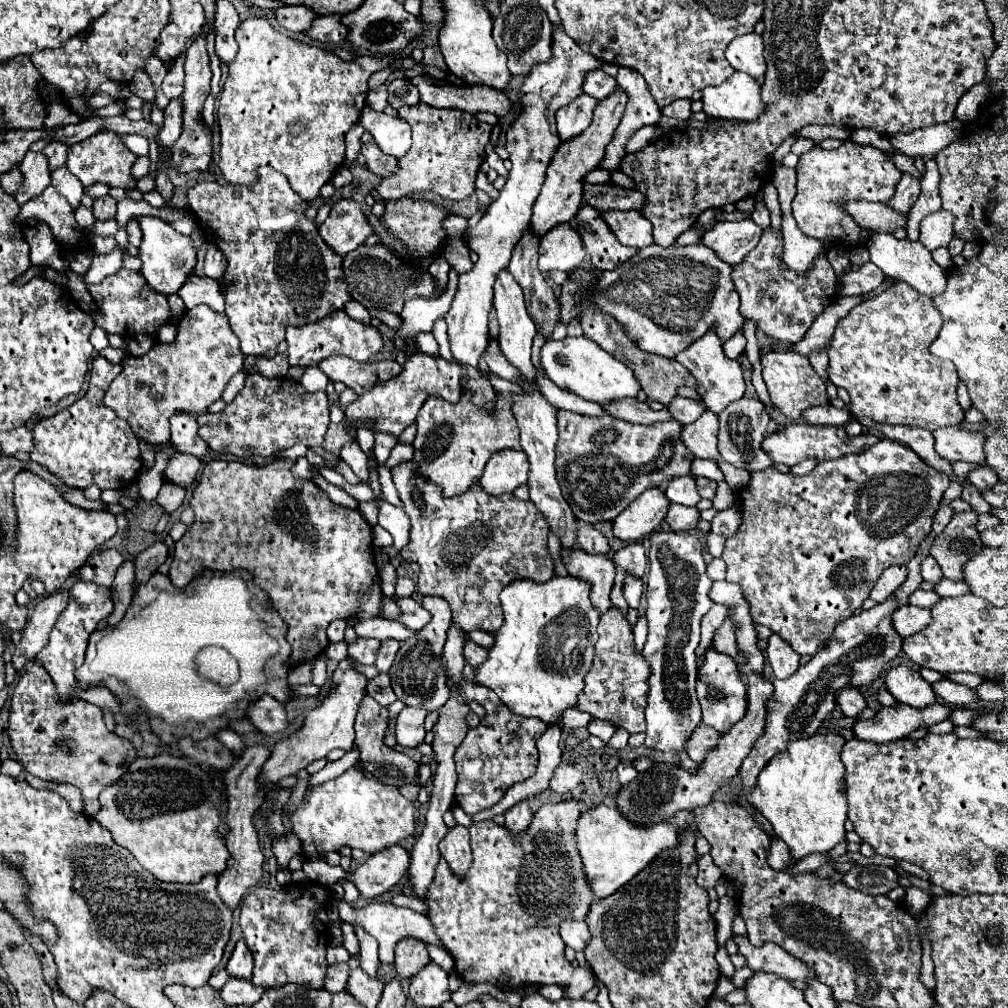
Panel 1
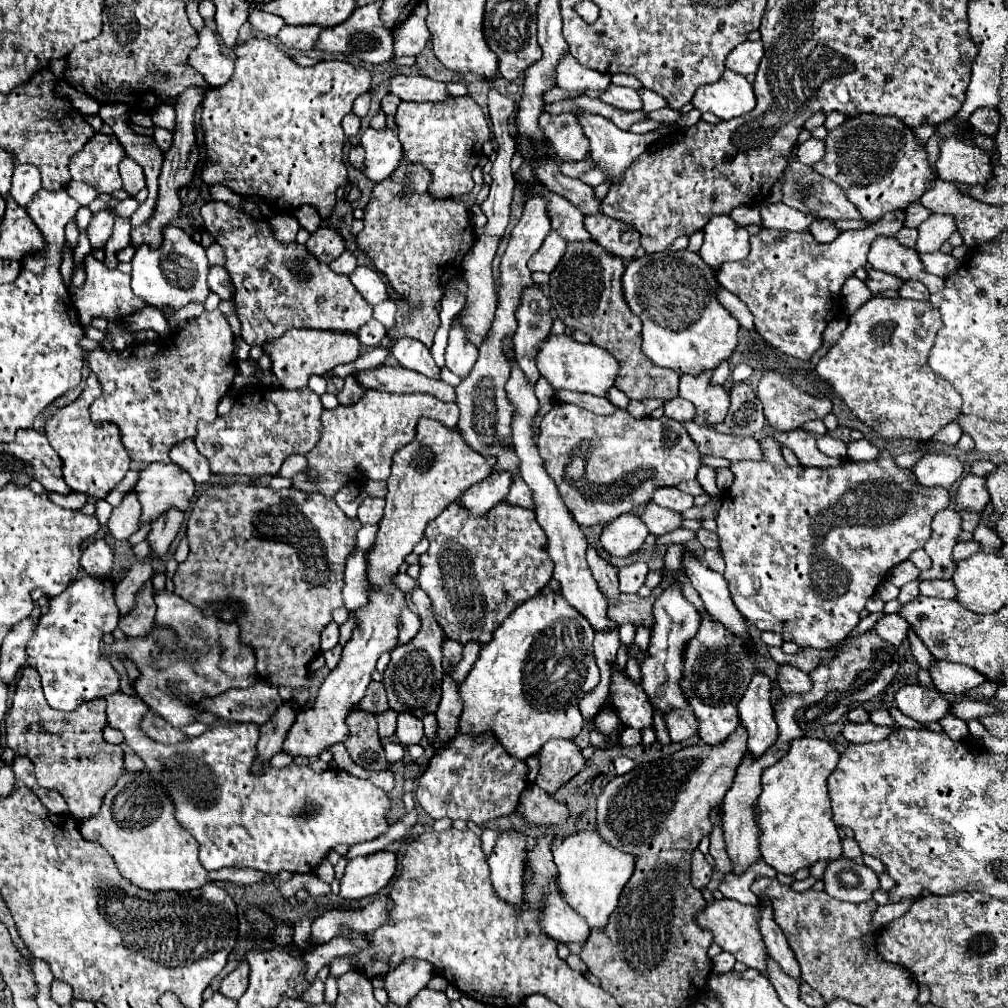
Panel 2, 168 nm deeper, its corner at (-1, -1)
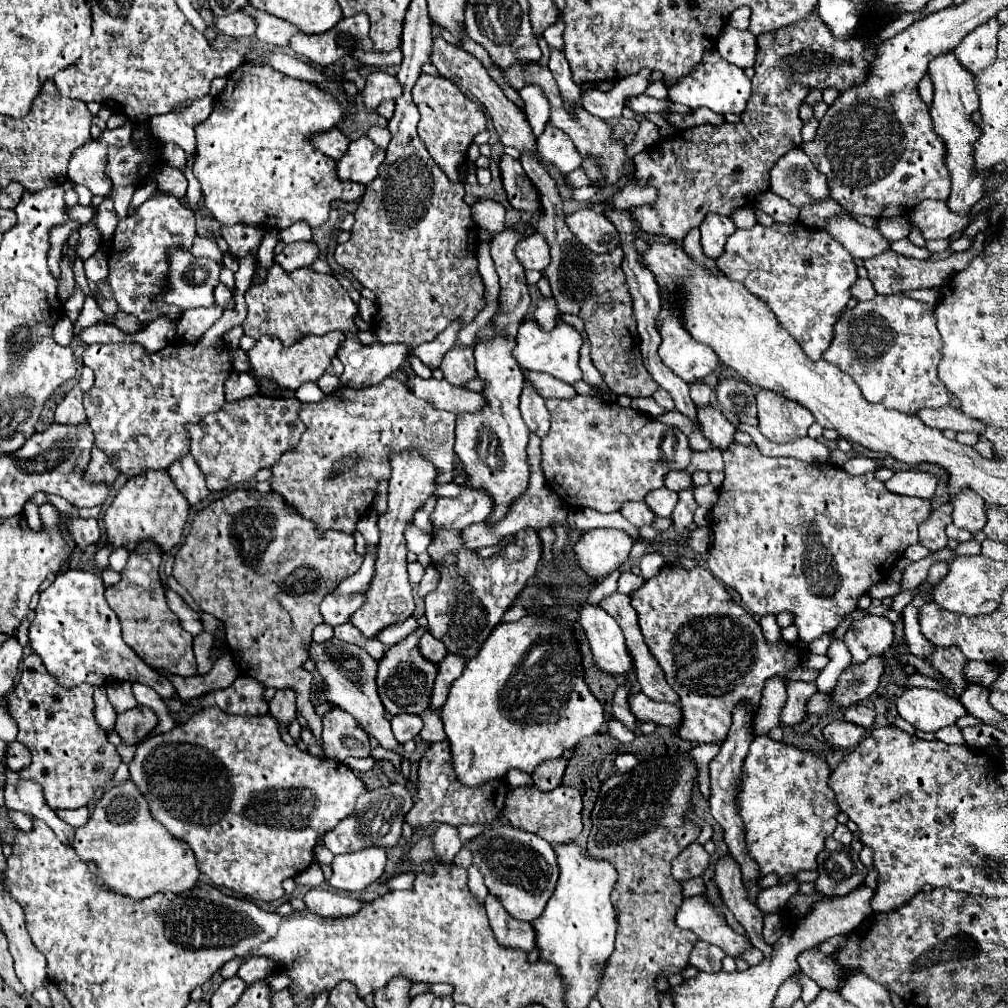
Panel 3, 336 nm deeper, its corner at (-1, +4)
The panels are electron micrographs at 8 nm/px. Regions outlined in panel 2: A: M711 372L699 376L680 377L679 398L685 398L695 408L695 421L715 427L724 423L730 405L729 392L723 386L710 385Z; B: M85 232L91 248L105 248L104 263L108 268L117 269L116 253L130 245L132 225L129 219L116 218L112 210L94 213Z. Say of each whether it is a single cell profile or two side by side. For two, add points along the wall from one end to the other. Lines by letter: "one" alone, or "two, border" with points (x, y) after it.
A: one
B: two, border (116, 218), (113, 221), (111, 235), (105, 241), (105, 247)

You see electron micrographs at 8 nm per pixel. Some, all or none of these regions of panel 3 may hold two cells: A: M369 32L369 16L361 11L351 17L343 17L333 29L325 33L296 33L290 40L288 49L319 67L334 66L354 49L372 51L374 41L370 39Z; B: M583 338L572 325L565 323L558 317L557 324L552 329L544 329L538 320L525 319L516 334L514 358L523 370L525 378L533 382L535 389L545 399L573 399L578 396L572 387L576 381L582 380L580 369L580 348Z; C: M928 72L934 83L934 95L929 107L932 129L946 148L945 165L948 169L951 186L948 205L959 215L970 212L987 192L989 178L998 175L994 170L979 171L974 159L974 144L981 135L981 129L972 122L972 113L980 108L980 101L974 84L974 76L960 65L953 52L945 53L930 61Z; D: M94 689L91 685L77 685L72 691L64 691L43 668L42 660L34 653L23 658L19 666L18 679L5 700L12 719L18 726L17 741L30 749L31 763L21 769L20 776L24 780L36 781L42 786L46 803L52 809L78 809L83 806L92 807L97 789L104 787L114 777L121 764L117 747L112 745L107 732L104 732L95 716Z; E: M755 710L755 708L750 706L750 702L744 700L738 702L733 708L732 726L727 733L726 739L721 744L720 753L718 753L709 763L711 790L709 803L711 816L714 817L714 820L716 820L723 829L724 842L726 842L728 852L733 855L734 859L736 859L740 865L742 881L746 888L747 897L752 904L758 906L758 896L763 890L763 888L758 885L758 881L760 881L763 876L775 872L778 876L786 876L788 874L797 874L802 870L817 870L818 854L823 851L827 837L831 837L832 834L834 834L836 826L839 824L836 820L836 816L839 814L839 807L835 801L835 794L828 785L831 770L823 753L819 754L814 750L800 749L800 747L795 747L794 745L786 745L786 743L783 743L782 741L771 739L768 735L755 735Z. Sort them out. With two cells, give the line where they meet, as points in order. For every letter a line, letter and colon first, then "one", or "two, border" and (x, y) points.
A: one
B: two, border (523, 370), (545, 372), (571, 385)
C: one
D: one
E: two, border (756, 735), (743, 761), (743, 775), (737, 798), (747, 852), (757, 864), (762, 876)

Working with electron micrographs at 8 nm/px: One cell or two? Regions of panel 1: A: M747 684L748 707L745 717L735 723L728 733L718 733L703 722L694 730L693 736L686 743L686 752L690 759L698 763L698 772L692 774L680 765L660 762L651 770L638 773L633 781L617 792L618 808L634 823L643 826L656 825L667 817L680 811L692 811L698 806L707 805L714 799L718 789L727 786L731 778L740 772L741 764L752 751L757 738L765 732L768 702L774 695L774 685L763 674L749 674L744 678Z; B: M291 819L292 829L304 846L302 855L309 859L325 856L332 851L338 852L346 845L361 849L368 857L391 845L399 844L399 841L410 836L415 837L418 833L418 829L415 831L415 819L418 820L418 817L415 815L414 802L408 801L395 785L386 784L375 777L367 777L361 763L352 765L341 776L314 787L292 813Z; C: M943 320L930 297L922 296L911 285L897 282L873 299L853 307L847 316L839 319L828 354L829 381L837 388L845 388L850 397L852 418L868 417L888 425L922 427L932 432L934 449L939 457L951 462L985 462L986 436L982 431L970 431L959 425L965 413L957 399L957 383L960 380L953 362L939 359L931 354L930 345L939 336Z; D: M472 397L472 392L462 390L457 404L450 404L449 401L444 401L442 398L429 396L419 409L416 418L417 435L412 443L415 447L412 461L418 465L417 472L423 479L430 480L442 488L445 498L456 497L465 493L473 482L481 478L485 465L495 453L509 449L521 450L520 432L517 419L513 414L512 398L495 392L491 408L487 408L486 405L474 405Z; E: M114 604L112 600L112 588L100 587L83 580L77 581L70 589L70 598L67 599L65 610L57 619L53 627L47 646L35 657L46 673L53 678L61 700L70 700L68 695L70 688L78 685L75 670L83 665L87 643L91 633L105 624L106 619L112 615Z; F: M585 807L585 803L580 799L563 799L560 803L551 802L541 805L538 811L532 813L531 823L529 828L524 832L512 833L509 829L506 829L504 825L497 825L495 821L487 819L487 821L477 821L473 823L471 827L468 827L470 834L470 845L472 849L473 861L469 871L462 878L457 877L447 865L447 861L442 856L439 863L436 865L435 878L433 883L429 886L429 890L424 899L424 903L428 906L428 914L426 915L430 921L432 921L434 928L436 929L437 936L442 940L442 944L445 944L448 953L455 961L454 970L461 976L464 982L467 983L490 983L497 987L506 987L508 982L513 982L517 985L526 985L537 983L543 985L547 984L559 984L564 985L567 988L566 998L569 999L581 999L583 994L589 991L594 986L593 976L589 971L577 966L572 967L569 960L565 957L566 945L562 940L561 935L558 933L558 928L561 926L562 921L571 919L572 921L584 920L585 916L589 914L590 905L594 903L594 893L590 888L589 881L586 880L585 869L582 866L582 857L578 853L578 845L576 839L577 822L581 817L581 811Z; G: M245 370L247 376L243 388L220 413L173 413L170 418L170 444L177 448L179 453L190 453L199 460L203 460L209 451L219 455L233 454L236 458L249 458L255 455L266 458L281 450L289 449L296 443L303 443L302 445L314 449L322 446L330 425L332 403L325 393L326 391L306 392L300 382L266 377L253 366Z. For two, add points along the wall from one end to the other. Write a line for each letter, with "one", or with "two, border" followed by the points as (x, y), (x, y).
A: two, border (721, 733), (716, 745), (699, 764)
B: one
C: two, border (958, 424), (948, 424), (931, 431)
D: one
E: one
F: one
G: two, border (198, 414), (196, 419), (197, 431), (209, 450)

